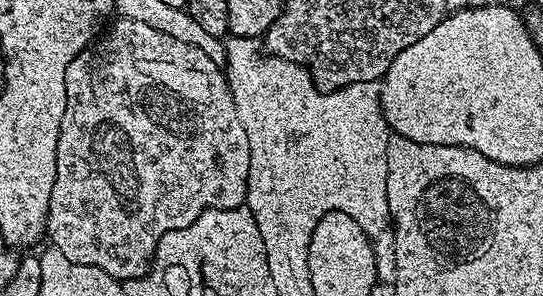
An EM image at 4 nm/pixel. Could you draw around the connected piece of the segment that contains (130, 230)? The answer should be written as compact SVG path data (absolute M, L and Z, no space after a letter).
M118 16L109 23L105 33L85 46L76 56L76 60L68 64L64 84L66 107L60 120L60 136L56 140L56 184L52 184L52 200L48 204L45 237L48 242L50 238L49 245L68 256L68 260L75 267L91 266L94 272L101 272L119 280L142 278L150 269L159 238L176 228L188 228L188 224L192 224L192 220L199 218L205 210L227 210L241 206L247 201L250 194L247 133L244 125L240 124L223 67L208 60L208 56L204 56L200 48L184 44L184 40L176 40L176 36L168 36L148 24L143 24L141 20L128 20Z

